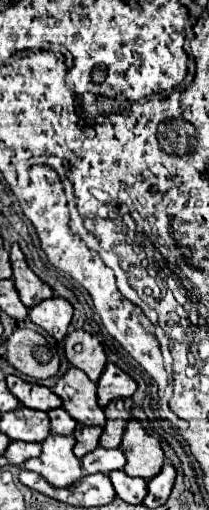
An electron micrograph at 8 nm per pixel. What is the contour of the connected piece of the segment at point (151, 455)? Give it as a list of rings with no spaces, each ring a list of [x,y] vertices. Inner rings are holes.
[[[135,418],[127,422],[119,448],[127,458],[123,472],[133,478],[151,480],[153,476],[157,476],[165,460],[161,444],[153,436],[149,436]]]

